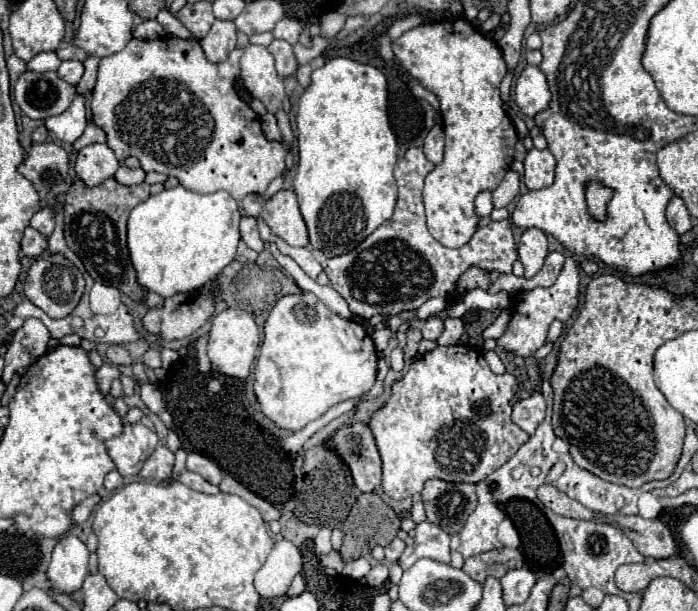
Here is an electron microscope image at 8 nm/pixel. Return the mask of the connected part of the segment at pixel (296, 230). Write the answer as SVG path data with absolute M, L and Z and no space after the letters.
M279 190L271 198L249 194L241 202L243 210L253 218L263 218L273 234L281 236L291 246L307 246L307 228L299 212L293 190Z

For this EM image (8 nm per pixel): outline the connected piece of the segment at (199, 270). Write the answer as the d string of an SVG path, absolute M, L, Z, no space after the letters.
M175 186L149 196L131 210L127 222L129 256L139 284L163 298L201 288L233 262L241 240L239 222L239 202L225 190L199 194Z

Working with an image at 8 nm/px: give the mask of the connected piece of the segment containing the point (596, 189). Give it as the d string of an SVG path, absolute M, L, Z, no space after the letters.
M591 182L587 186L587 208L589 208L589 214L595 216L597 220L603 220L605 218L605 206L611 198L611 188L605 188L597 182Z

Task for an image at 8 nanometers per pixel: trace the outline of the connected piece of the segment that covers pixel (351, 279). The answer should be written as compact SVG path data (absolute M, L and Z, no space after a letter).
M409 148L395 168L395 180L399 188L399 200L391 220L381 224L369 238L365 238L355 250L329 258L323 264L331 286L347 300L349 310L365 320L371 316L399 316L405 310L417 310L431 296L449 296L457 288L461 272L477 266L488 272L500 274L512 272L518 259L513 242L511 222L491 222L479 228L475 236L457 250L449 250L439 242L429 242L429 230L425 224L421 188L423 178L433 170L433 164L423 156L421 148Z

